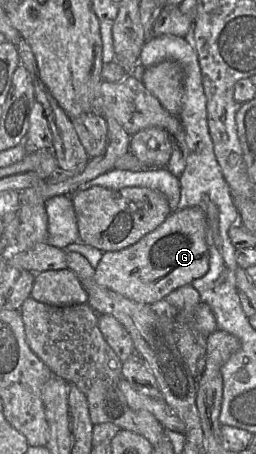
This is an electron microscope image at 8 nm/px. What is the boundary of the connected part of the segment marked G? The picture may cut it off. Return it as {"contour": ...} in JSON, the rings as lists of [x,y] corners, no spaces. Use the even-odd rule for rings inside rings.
{"contour":[[[198,207],[173,211],[155,230],[135,244],[103,253],[94,279],[97,284],[126,298],[152,305],[175,289],[190,284],[209,270],[206,217]]]}

